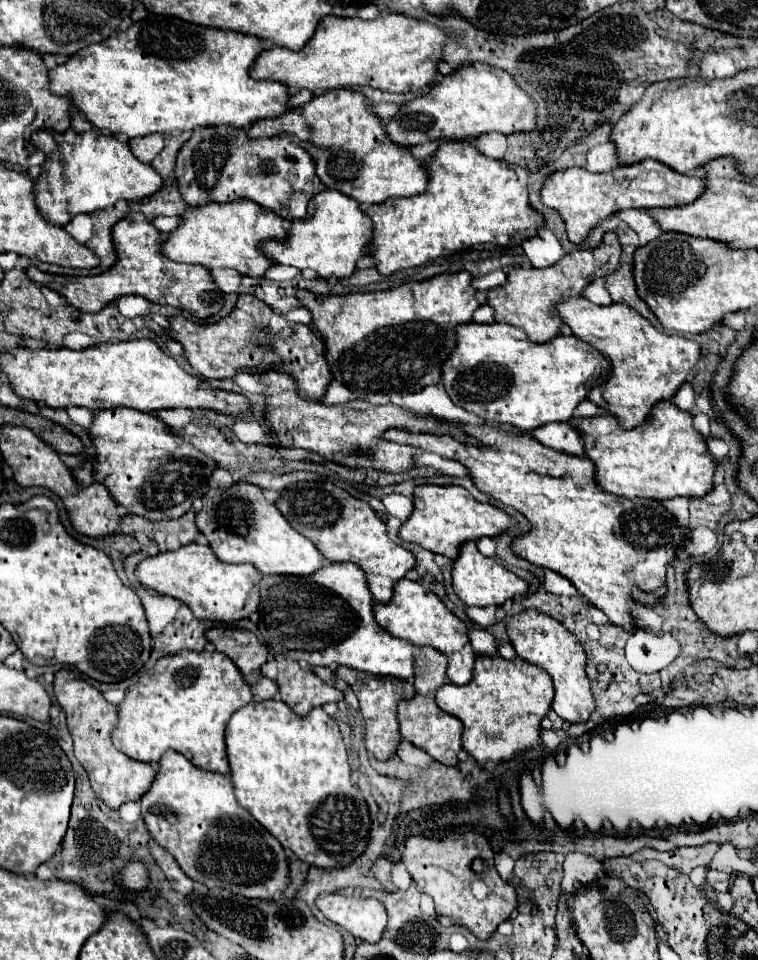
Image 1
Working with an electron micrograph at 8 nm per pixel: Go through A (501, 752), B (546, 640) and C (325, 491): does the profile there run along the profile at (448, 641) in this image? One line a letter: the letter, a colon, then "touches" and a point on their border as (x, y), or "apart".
A: touches (470, 677)
B: apart
C: touches (392, 592)

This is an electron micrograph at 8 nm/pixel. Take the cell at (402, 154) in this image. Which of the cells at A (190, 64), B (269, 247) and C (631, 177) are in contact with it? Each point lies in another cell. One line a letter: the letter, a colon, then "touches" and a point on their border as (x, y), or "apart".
A: touches (267, 118)
B: touches (344, 195)
C: apart

